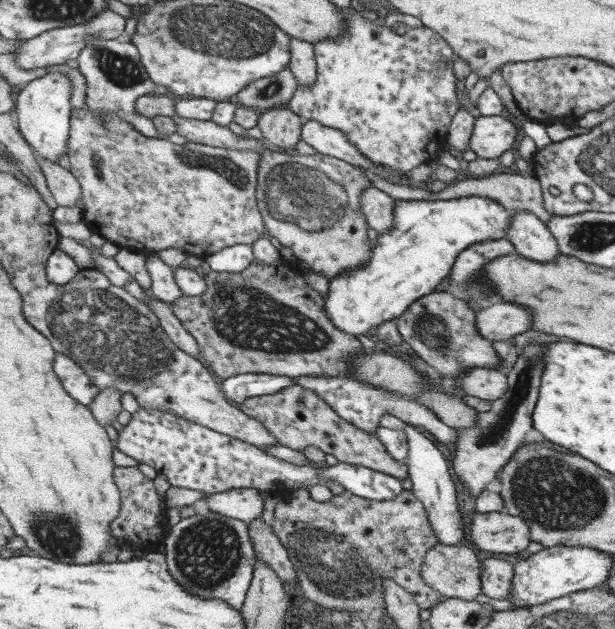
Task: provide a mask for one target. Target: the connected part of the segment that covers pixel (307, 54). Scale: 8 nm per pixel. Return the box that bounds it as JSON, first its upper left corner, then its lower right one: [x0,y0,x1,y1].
[291,37,318,86]

